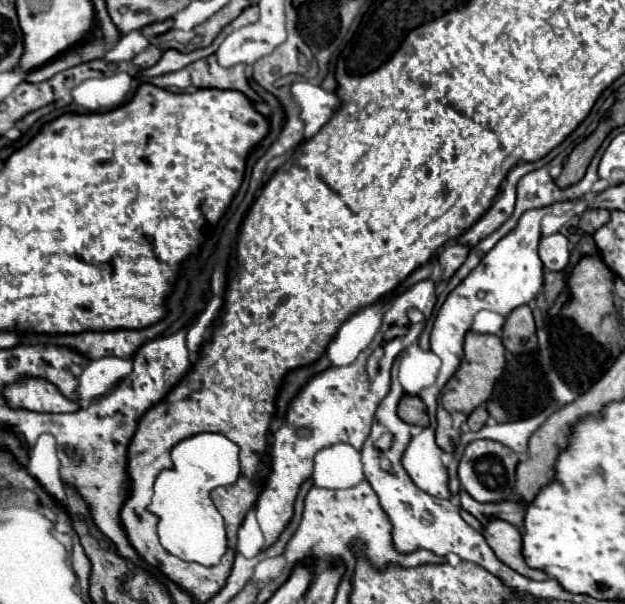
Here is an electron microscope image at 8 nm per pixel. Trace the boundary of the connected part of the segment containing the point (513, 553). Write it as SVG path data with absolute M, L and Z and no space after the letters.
M491 520L489 524L483 526L483 536L485 536L487 544L491 546L491 550L495 552L495 556L503 564L507 564L515 572L523 574L525 578L547 580L545 572L525 568L525 560L521 556L521 532L513 524L509 524L505 520Z

